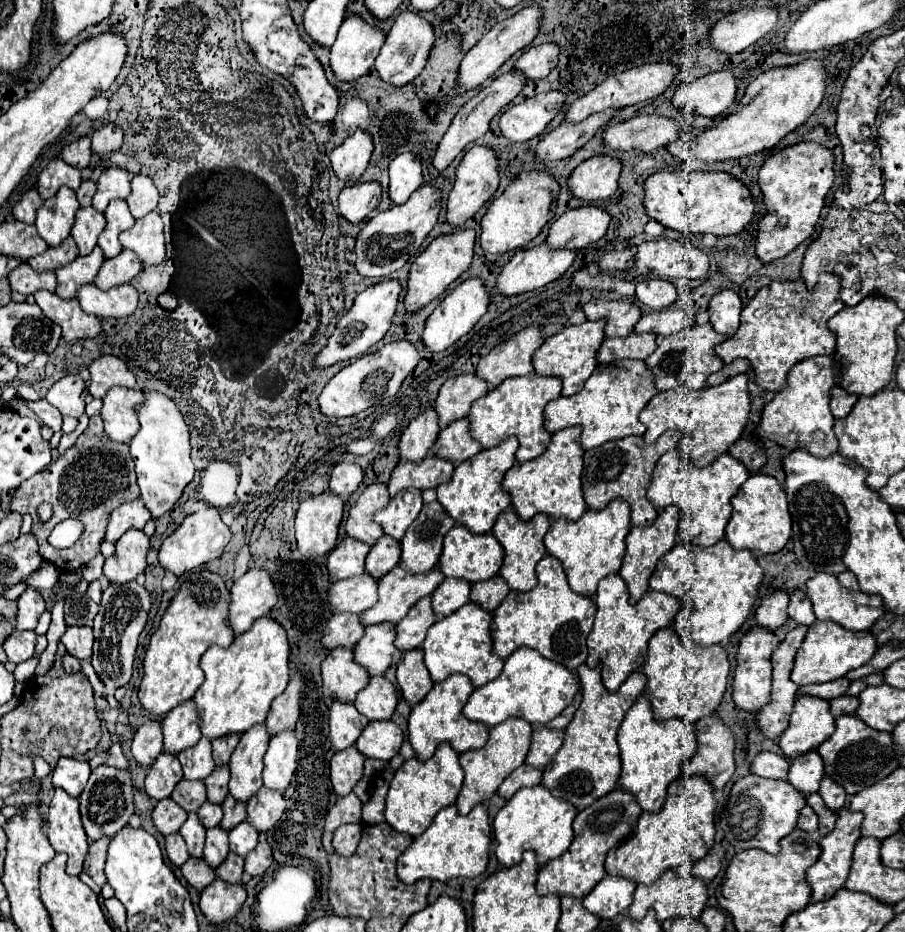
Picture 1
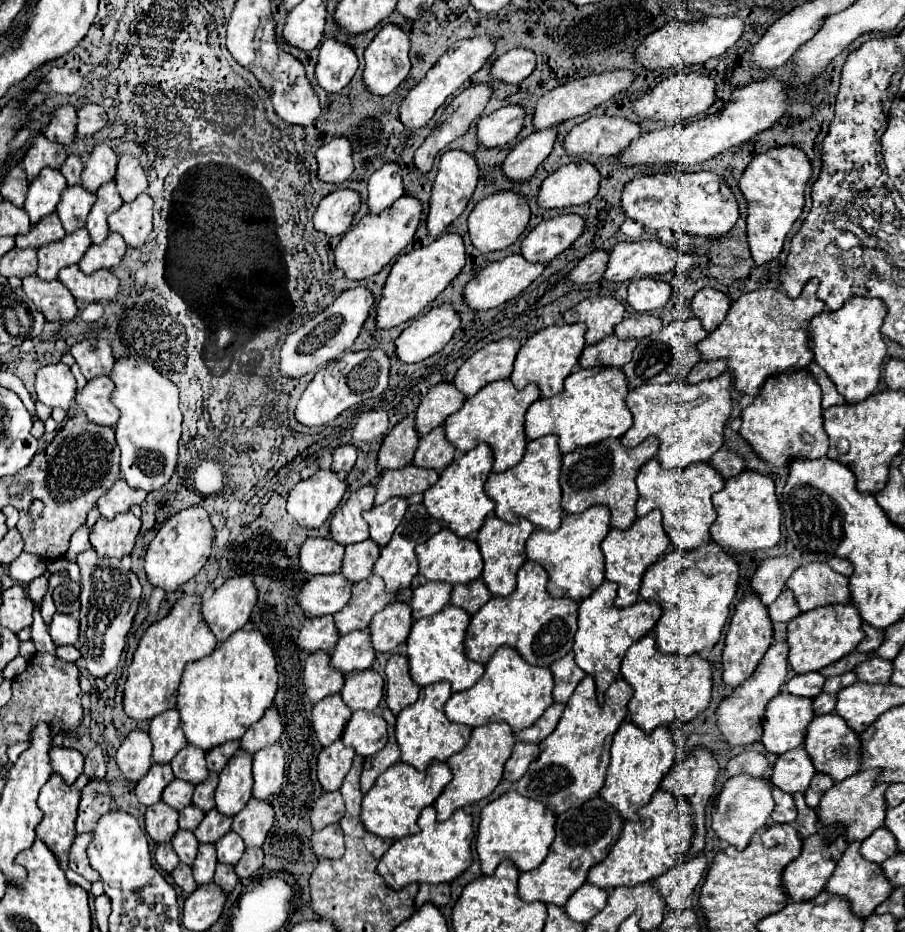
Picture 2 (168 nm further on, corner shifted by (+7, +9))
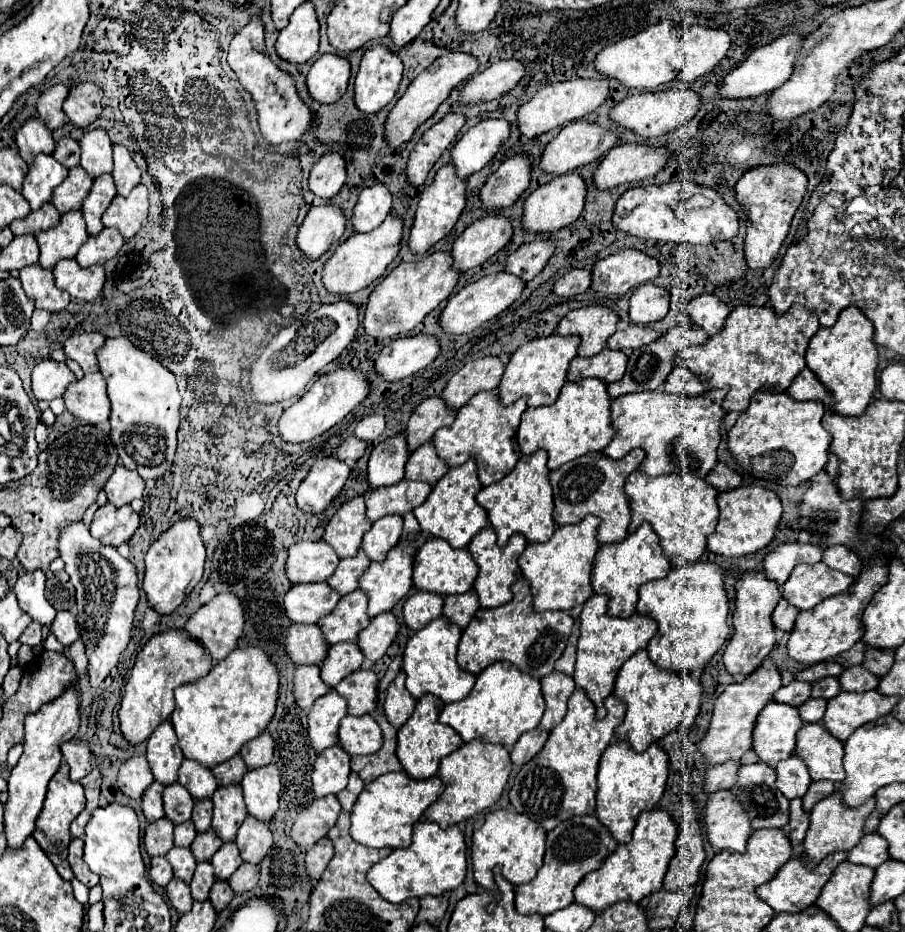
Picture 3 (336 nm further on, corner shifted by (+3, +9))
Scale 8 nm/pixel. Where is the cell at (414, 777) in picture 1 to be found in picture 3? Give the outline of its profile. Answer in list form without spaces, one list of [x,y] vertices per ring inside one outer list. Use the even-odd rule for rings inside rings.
[[[404,771],[382,775],[364,787],[352,809],[352,837],[368,847],[408,847],[412,841],[412,827],[422,819],[424,811],[442,795],[444,783],[436,775],[432,779],[412,779]]]

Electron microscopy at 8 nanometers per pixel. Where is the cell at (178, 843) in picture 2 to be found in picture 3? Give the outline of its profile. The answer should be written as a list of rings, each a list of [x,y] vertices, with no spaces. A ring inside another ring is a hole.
[[[174,847],[166,855],[168,855],[168,861],[174,869],[174,875],[184,879],[186,883],[190,883],[190,879],[194,875],[194,869],[196,869],[196,859],[192,857],[190,847]]]

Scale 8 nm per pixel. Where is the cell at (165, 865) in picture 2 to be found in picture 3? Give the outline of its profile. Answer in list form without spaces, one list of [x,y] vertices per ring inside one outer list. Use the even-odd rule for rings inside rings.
[[[160,855],[160,857],[152,857],[148,875],[150,875],[150,879],[152,879],[156,885],[160,885],[160,887],[166,887],[168,881],[174,877],[174,873],[172,873],[172,865],[168,863],[168,859],[166,859],[164,855]]]

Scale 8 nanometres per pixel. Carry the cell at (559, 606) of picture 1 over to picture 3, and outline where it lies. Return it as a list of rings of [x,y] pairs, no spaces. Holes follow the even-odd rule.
[[[518,579],[512,585],[512,593],[514,599],[506,605],[494,607],[494,609],[478,609],[470,621],[470,625],[464,629],[460,645],[458,645],[458,665],[462,669],[468,669],[470,673],[478,675],[480,671],[484,671],[490,663],[494,661],[510,661],[514,665],[518,665],[518,669],[522,669],[524,673],[542,679],[546,675],[550,675],[554,671],[554,663],[556,659],[564,653],[564,647],[572,635],[572,627],[574,627],[574,619],[570,615],[570,611],[542,611],[536,613],[532,607],[532,589],[530,583],[526,579]]]

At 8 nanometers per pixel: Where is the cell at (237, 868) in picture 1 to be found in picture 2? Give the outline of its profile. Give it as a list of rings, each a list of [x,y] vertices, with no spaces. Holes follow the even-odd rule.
[[[218,863],[216,867],[216,875],[214,875],[214,883],[220,885],[220,889],[224,889],[226,893],[230,893],[234,889],[234,885],[238,883],[238,877],[234,873],[232,865],[222,865]]]

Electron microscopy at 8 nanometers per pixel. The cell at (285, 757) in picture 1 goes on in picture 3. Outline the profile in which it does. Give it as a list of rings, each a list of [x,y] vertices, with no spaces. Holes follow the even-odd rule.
[[[276,763],[246,771],[242,779],[242,791],[248,813],[254,815],[256,819],[270,821],[278,809],[280,789],[282,777]]]

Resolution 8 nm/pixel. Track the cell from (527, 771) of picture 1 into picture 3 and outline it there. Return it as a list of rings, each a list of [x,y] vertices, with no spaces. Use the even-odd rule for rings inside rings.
[[[534,729],[534,731],[528,731],[524,733],[516,743],[514,743],[514,749],[512,749],[512,763],[522,767],[526,765],[532,757],[536,757],[540,753],[540,749],[544,747],[548,739],[548,731],[544,729]]]

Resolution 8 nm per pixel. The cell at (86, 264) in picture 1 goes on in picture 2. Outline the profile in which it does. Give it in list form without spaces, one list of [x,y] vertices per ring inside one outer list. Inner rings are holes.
[[[76,229],[76,233],[66,233],[64,241],[52,245],[42,245],[38,249],[38,271],[36,275],[44,281],[58,279],[58,271],[68,265],[76,265],[86,249],[92,245],[86,229]]]

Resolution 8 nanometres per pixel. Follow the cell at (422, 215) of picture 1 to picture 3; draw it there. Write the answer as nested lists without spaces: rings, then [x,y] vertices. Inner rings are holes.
[[[388,215],[386,221],[368,233],[354,233],[344,243],[340,243],[334,251],[334,255],[324,265],[324,277],[322,283],[330,293],[354,293],[364,287],[368,287],[372,281],[376,281],[386,267],[394,261],[394,257],[400,251],[400,241],[404,233],[404,219],[398,215]]]

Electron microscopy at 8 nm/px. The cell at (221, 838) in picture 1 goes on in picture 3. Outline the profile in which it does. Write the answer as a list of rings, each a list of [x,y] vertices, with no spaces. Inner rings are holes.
[[[202,861],[198,863],[196,867],[196,873],[190,881],[190,889],[192,889],[192,897],[196,901],[204,901],[208,899],[208,893],[210,893],[210,887],[214,883],[214,869],[212,869],[212,863],[210,861]]]

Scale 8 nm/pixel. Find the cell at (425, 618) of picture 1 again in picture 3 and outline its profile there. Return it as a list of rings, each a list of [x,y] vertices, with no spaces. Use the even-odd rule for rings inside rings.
[[[392,611],[376,615],[370,625],[358,635],[358,647],[370,661],[378,661],[386,655],[388,647],[396,641],[400,623]]]

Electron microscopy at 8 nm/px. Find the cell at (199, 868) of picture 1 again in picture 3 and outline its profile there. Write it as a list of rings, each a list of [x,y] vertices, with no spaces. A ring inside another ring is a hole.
[[[174,877],[168,885],[168,901],[170,905],[178,911],[178,913],[186,913],[188,909],[192,909],[192,895],[190,895],[190,885],[186,881],[180,881],[178,877]]]

